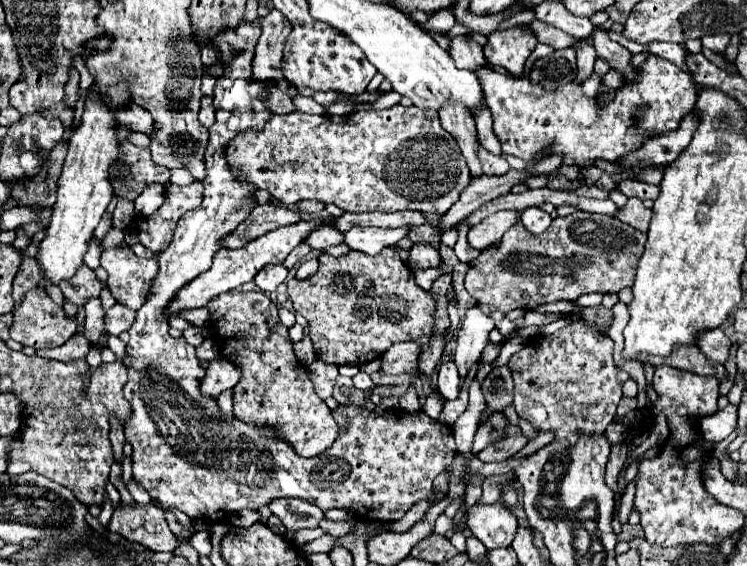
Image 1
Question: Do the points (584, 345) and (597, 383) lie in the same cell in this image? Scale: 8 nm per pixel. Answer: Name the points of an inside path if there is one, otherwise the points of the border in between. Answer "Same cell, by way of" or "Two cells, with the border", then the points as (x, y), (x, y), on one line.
Same cell, by way of (590, 363)

